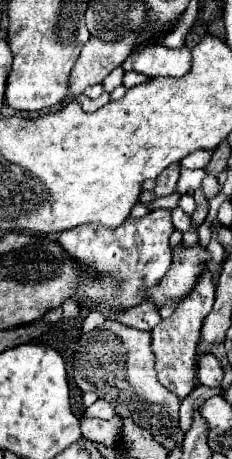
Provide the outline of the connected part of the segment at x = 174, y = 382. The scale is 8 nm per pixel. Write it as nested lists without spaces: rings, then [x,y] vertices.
[[[204,268],[204,272],[198,276],[196,286],[190,290],[190,294],[178,302],[174,314],[166,320],[160,320],[152,330],[152,352],[156,356],[158,380],[170,392],[178,394],[180,400],[192,392],[192,378],[194,378],[194,366],[196,366],[196,342],[200,338],[202,322],[212,310],[212,304],[214,304],[214,282],[212,282],[210,270]]]

